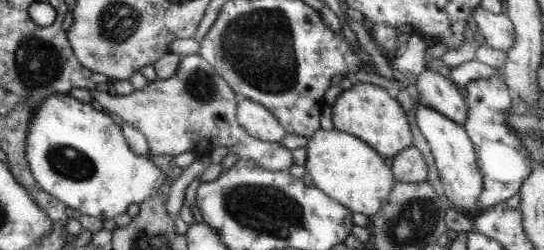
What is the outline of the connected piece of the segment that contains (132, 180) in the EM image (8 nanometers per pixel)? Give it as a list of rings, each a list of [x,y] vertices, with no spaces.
[[[69,93],[48,96],[34,110],[26,143],[29,168],[43,192],[87,216],[114,220],[125,215],[128,206],[140,205],[151,198],[155,191],[160,191],[165,184],[166,175],[163,170],[149,156],[138,155],[130,148],[122,133],[122,127],[109,117],[108,112],[98,111],[90,103],[75,99]]]

